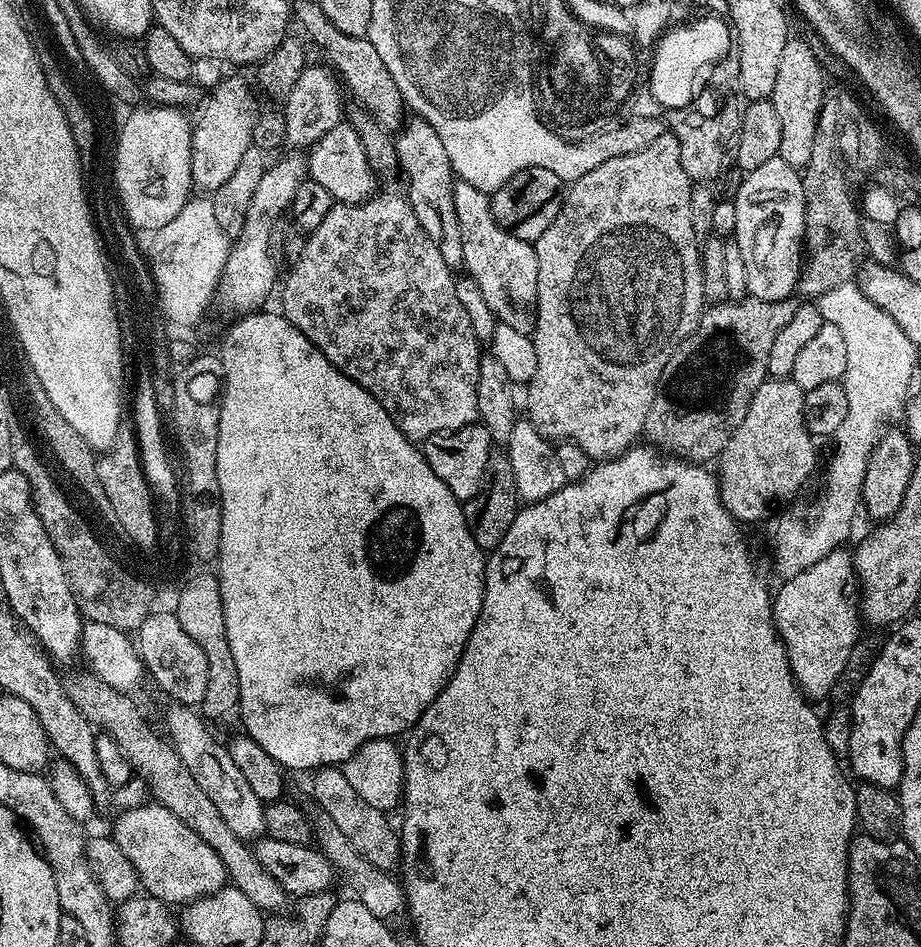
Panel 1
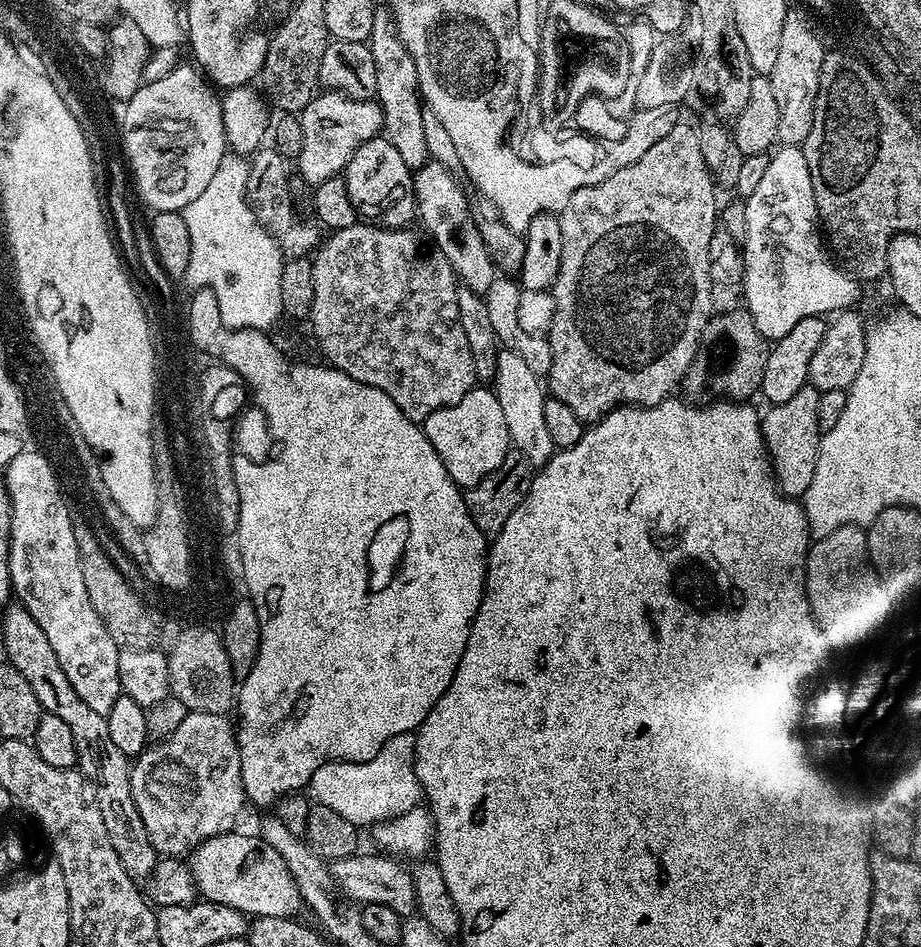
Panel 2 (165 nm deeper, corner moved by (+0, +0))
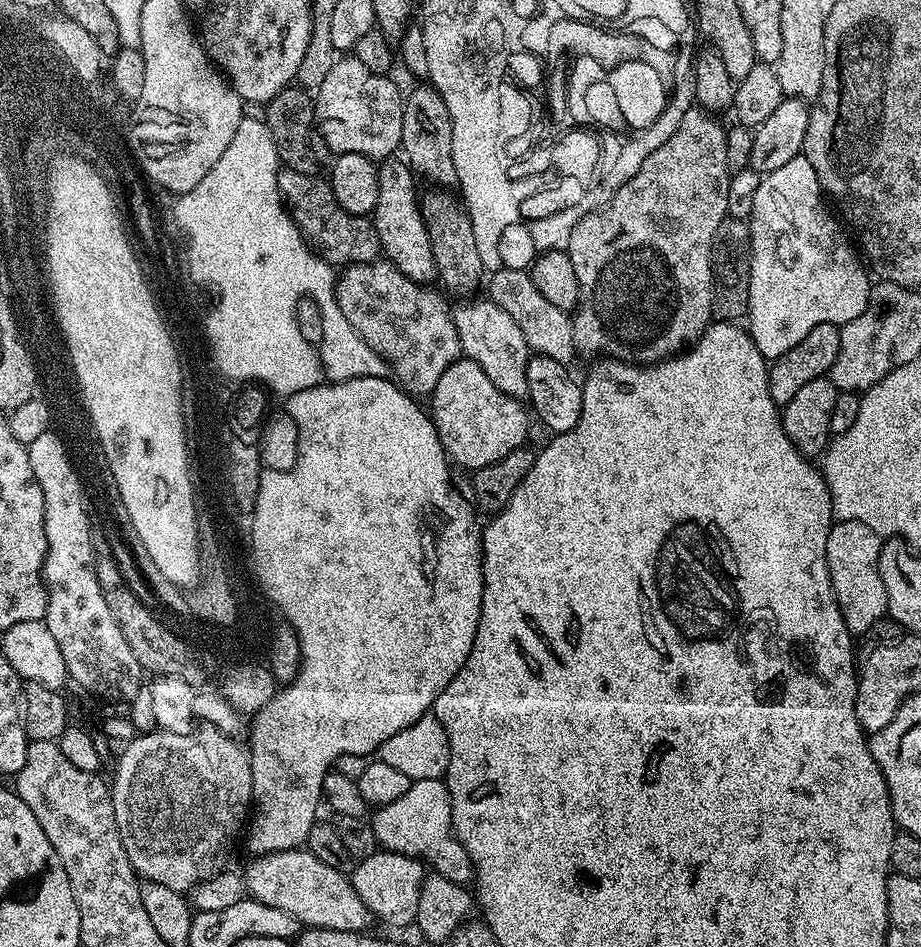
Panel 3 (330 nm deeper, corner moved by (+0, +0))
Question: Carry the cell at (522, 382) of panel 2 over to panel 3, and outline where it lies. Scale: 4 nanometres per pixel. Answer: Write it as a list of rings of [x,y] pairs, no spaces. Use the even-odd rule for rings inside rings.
[[[487,298],[476,299],[457,303],[460,305],[451,309],[452,321],[458,330],[461,353],[467,359],[478,362],[478,366],[482,366],[482,371],[486,373],[486,378],[490,378],[490,382],[494,382],[494,386],[498,386],[502,394],[523,401],[528,395],[526,366],[530,355],[526,338],[522,338],[522,330],[518,330],[514,318],[510,318],[510,314],[502,310],[502,306]]]

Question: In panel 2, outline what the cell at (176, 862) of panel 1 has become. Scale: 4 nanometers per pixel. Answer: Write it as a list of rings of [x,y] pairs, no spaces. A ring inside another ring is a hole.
[[[233,830],[206,838],[192,849],[190,867],[197,893],[212,904],[230,906],[249,918],[295,917],[296,911],[301,911],[300,891],[290,870],[286,870],[286,862],[282,862],[282,854],[259,835],[247,836],[240,830]]]

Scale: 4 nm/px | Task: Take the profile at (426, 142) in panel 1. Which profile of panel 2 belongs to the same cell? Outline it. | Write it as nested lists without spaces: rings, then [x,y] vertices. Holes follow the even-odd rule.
[[[377,7],[370,47],[374,54],[374,70],[378,73],[375,99],[384,115],[383,135],[394,146],[394,150],[398,150],[402,162],[406,162],[408,168],[417,170],[430,160],[422,126],[422,114],[426,105],[420,95],[418,66],[414,66],[410,50],[406,50],[406,46],[400,41],[391,7]]]

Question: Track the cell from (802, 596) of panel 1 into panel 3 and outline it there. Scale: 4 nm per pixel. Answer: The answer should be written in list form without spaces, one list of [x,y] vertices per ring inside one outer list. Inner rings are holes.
[[[857,520],[833,523],[826,538],[830,582],[834,586],[834,594],[842,610],[842,618],[853,634],[870,631],[880,619],[885,619],[888,610],[886,586],[882,586],[880,573],[881,543],[882,537],[878,533],[870,530],[866,522]]]

